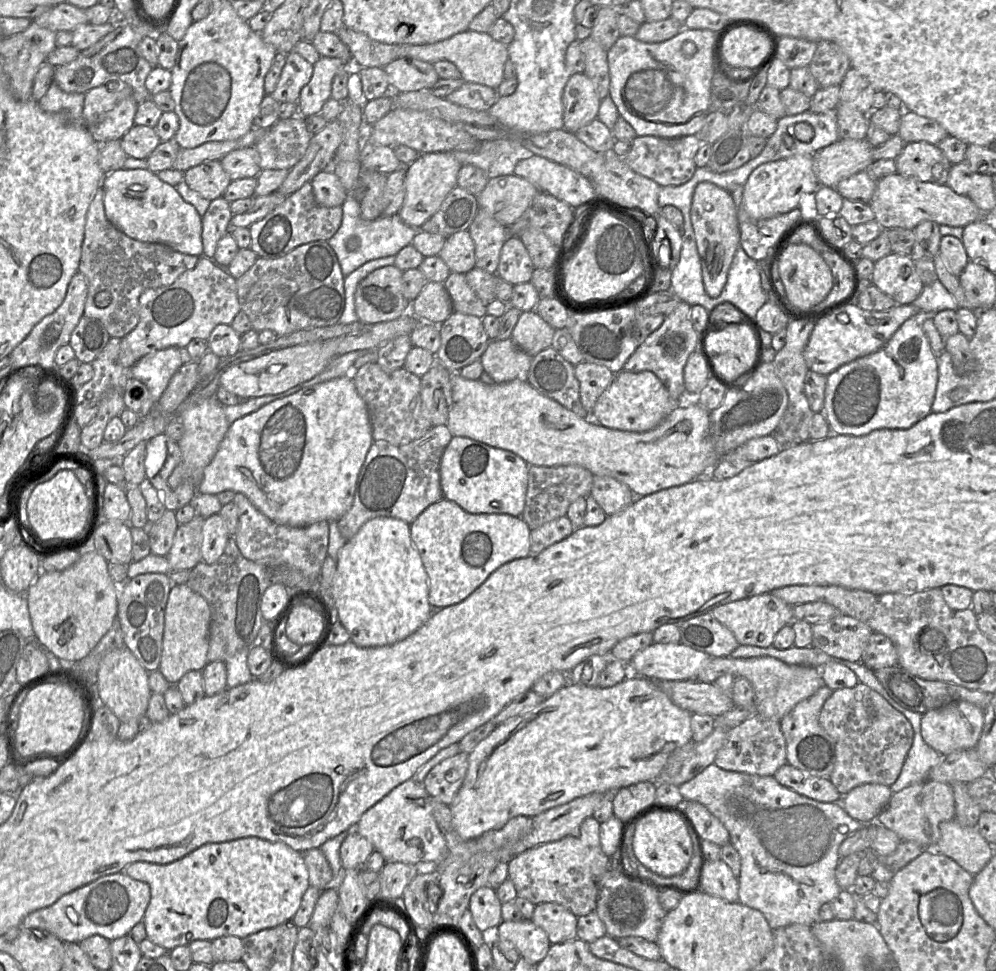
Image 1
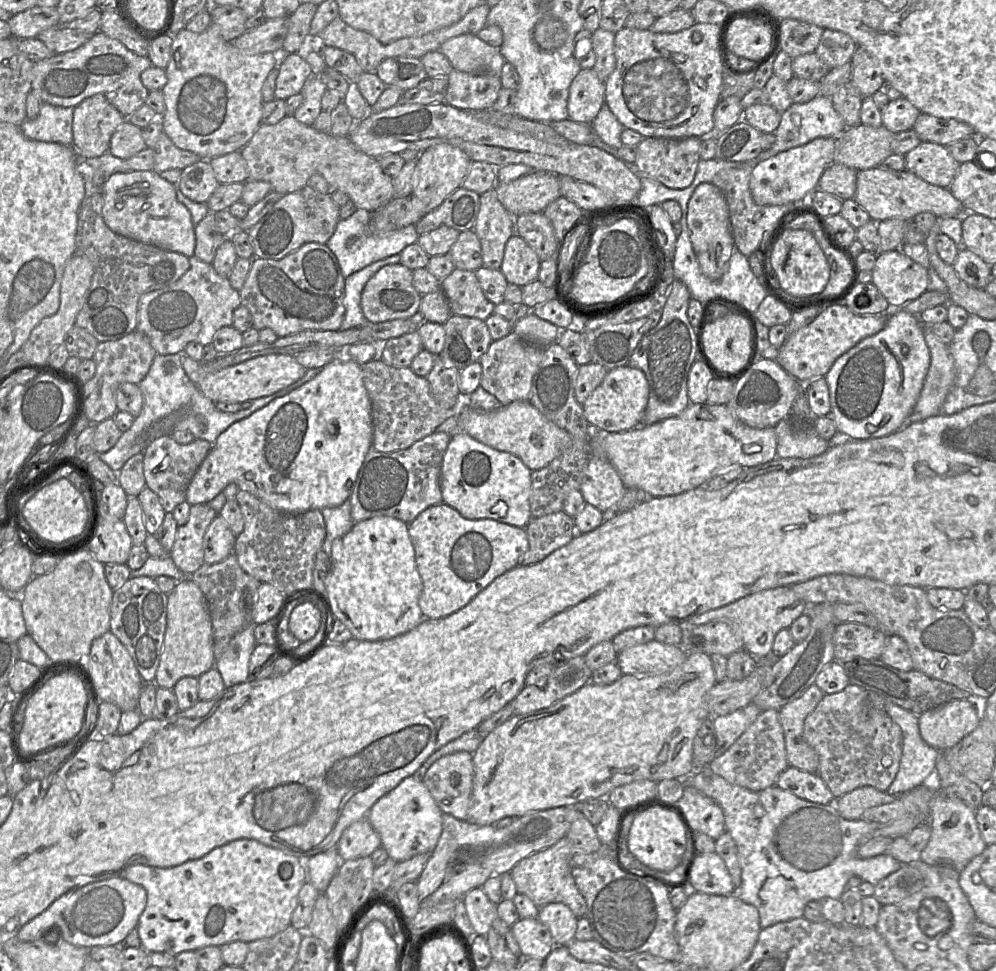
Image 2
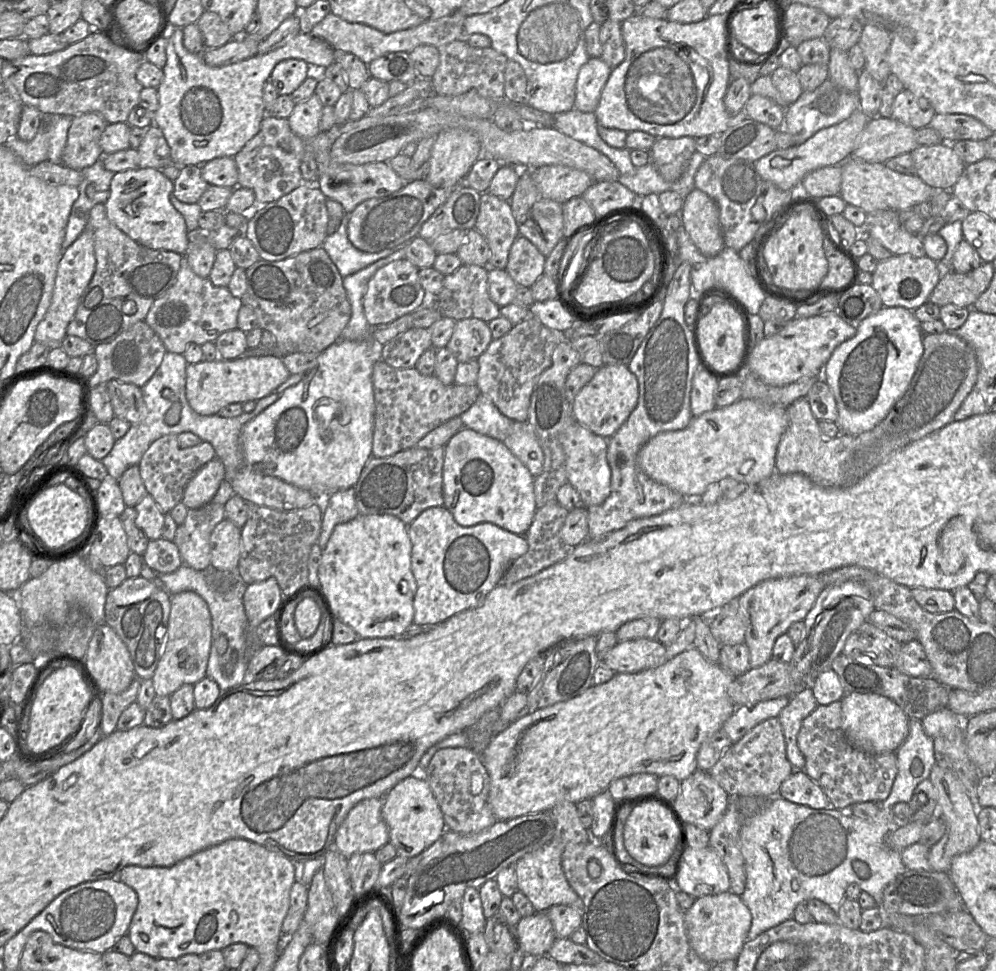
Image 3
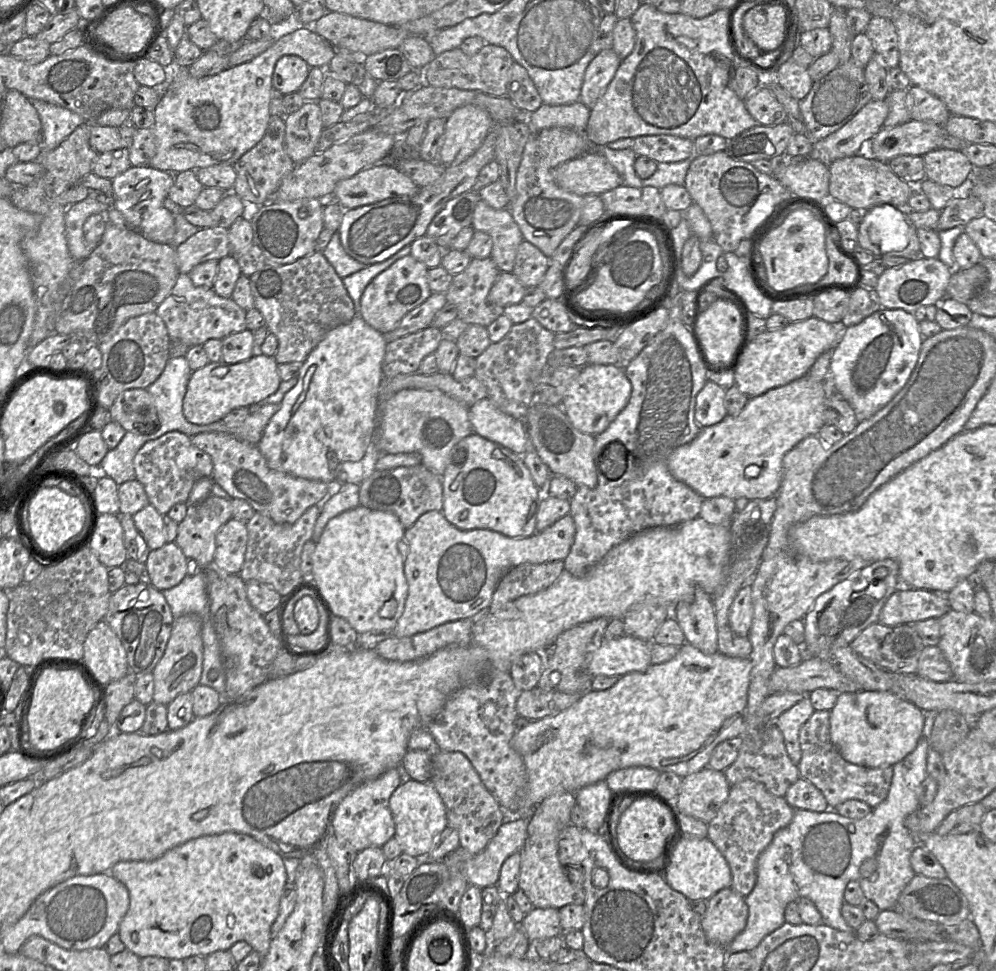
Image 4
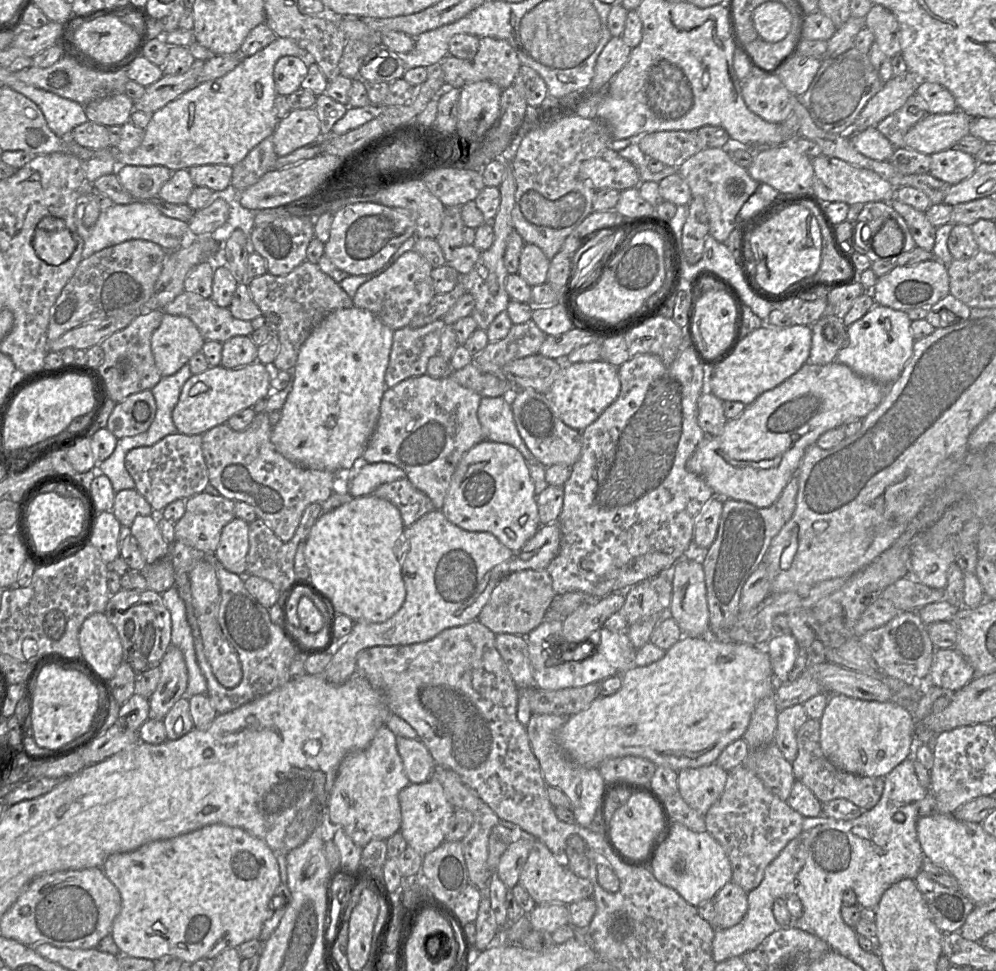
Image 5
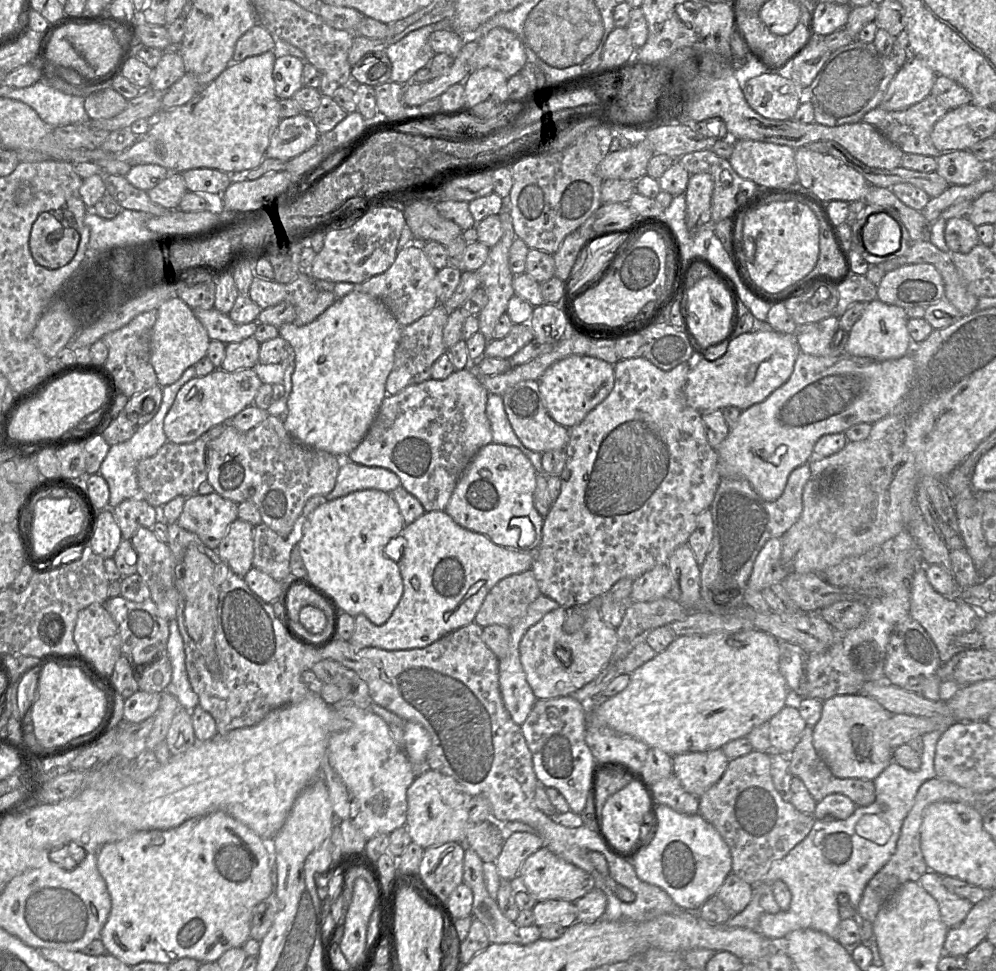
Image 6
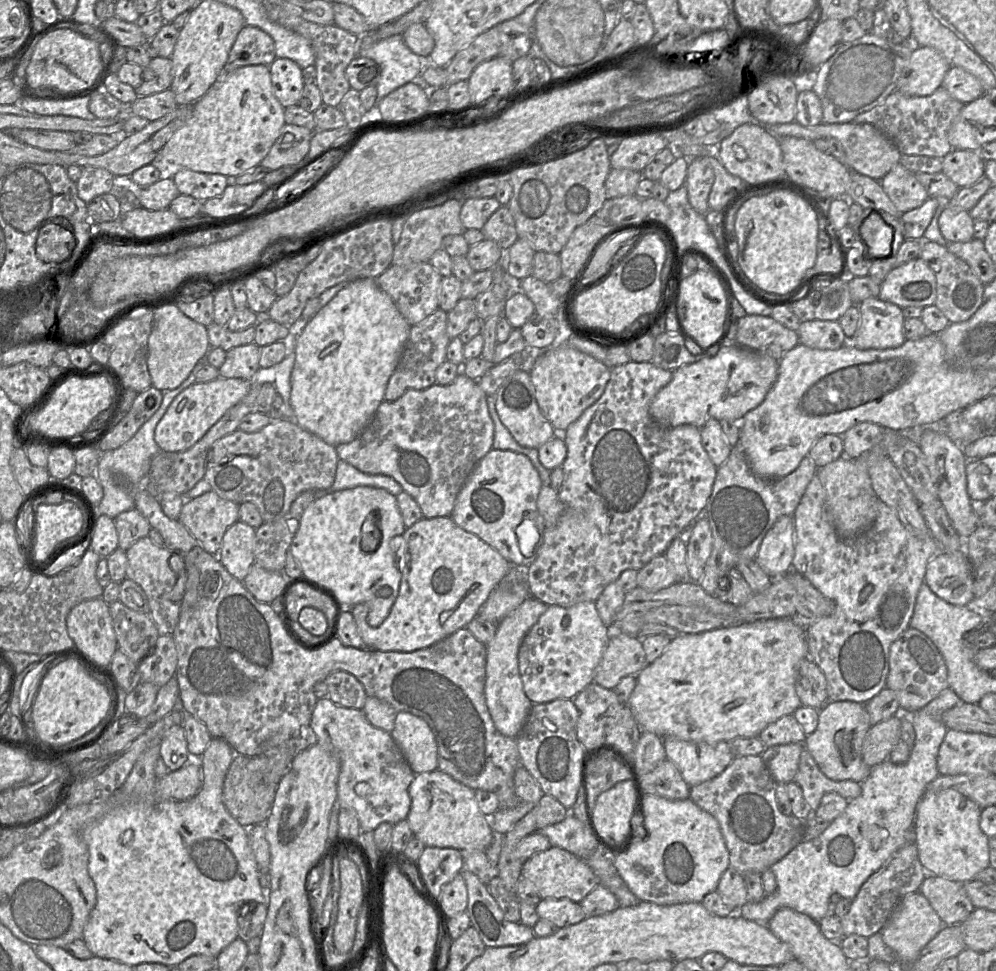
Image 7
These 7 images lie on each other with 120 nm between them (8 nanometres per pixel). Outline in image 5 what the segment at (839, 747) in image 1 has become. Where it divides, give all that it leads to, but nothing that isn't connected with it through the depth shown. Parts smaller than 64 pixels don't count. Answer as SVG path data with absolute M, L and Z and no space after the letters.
M808 718L797 733L797 744L797 756L792 762L795 780L807 786L821 803L842 798L867 811L879 802L883 793L884 777L859 776L843 772L835 767L821 750L819 719Z

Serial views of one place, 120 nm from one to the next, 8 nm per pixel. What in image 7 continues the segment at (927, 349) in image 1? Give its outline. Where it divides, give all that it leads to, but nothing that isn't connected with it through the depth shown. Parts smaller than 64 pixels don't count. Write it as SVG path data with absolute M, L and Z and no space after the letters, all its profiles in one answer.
M877 297L865 299L858 307L860 311L860 324L854 337L849 340L854 346L859 349L884 350L897 348L906 341L903 332L905 317L899 306L882 301Z

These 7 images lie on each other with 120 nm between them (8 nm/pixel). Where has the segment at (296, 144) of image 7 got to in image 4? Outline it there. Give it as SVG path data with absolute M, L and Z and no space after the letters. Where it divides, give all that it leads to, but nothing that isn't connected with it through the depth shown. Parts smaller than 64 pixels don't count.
M306 101L296 112L285 116L285 149L297 165L315 155L324 130L317 101Z

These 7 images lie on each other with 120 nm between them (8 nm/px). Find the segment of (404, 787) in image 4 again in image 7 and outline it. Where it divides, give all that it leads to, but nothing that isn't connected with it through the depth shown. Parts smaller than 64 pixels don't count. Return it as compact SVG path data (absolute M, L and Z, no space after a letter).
M434 770L415 774L408 787L411 799L407 821L413 832L425 847L454 848L461 852L485 851L493 840L490 818L482 814L475 800L475 791L456 781L448 774Z

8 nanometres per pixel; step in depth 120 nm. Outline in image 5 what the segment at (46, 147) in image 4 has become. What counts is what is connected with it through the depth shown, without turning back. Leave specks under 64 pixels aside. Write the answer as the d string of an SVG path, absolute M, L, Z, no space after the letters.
M22 82L9 88L34 102L42 111L48 127L59 137L69 137L76 126L88 121L85 106L80 103Z

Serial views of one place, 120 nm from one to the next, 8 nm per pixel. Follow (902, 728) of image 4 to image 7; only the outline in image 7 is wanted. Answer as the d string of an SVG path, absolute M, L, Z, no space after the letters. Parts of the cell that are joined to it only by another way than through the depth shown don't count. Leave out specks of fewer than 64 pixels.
M852 701L827 702L819 710L818 725L806 736L804 747L828 778L862 783L871 771L871 767L863 761L862 757L863 741L871 726L870 716L864 704Z

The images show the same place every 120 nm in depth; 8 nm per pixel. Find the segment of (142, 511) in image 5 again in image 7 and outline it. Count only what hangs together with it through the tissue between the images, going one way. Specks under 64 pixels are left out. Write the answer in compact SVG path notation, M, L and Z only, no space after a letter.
M135 508L120 513L114 518L118 534L118 548L126 551L139 539L148 536L150 524Z

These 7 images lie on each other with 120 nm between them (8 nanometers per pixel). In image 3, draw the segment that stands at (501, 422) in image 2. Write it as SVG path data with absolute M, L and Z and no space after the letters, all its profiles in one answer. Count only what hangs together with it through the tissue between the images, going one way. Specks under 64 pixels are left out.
M527 421L513 422L512 433L506 437L503 443L534 477L542 473L544 454Z

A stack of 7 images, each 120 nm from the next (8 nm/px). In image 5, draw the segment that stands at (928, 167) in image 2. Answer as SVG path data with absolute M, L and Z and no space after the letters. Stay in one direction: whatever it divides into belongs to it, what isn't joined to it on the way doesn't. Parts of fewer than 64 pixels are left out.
M950 148L931 155L929 173L951 186L969 178L977 165L974 156Z

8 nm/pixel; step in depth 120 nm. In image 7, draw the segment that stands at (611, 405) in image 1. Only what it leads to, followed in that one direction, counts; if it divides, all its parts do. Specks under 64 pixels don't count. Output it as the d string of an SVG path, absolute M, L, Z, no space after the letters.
M555 344L547 350L535 352L529 374L542 415L556 432L563 433L602 396L611 368L569 345Z

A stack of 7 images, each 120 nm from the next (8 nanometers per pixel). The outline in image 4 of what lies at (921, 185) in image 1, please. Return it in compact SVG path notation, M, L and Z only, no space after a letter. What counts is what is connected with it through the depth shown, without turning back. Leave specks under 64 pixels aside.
M861 152L854 156L837 159L828 165L829 198L838 200L851 208L869 208L878 204L905 207L916 186L897 176L886 162Z

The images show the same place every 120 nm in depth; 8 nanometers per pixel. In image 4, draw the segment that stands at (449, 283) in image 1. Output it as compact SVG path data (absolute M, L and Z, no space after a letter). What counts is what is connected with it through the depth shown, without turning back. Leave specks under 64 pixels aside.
M491 257L473 258L469 265L452 278L445 292L447 302L456 306L459 319L468 325L488 327L504 314L504 308L489 301L489 292L494 285L499 269Z

